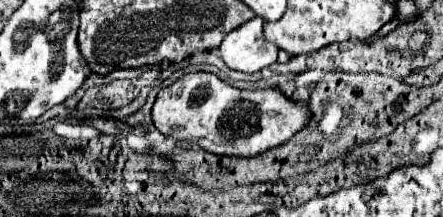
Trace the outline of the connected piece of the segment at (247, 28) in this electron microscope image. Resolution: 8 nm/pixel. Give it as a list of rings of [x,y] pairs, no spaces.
[[[255,17],[225,37],[219,53],[229,69],[257,73],[277,61],[279,47],[263,37],[263,23],[261,17]]]

